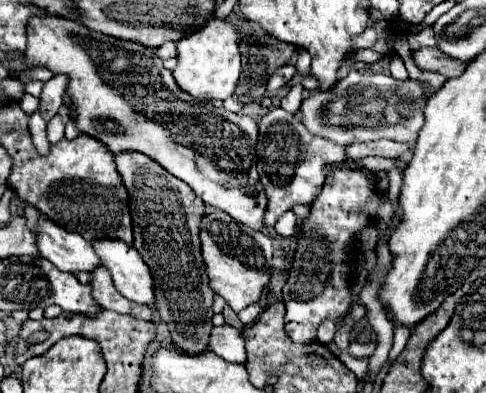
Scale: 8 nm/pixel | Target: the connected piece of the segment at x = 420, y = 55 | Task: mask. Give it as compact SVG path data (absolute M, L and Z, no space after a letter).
M418 48L418 50L412 50L412 58L414 58L414 62L416 62L416 66L420 70L438 72L438 74L444 74L446 78L460 76L462 70L466 68L466 64L460 64L460 62L448 58L446 54L442 54L436 48Z

